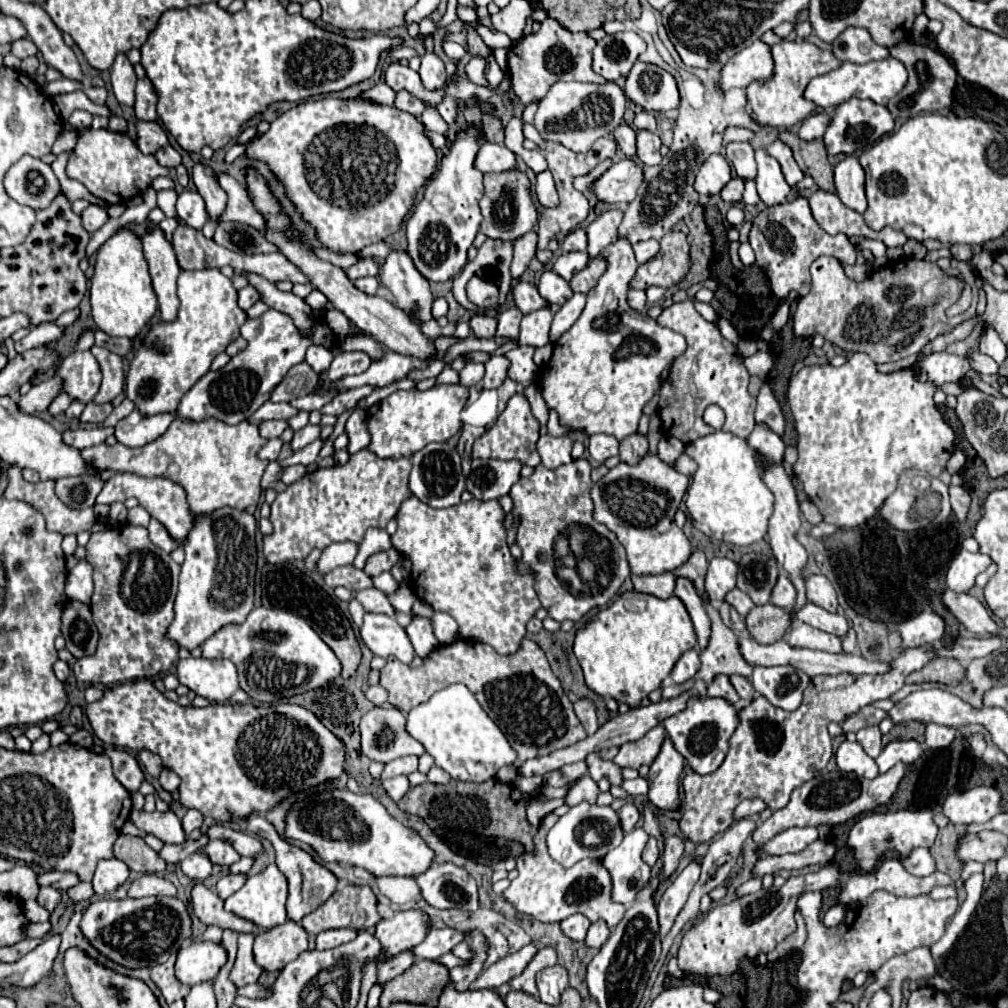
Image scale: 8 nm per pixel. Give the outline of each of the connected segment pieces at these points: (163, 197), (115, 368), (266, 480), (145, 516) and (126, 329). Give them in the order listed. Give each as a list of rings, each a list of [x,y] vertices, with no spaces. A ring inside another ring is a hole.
[[[160,190],[158,192],[158,206],[164,210],[166,216],[174,216],[174,204],[176,204],[176,190]]]
[[[92,346],[90,352],[94,354],[94,358],[98,360],[98,364],[102,368],[100,390],[92,402],[94,404],[112,402],[123,391],[125,377],[122,358],[106,348],[100,348],[100,346]]]
[[[274,460],[274,462],[268,464],[268,468],[266,468],[264,476],[262,476],[262,490],[274,486],[278,480],[280,480],[280,466],[278,466],[278,462]]]
[[[136,506],[136,508],[132,508],[130,512],[128,512],[128,522],[130,524],[138,524],[138,526],[148,526],[148,522],[150,522],[150,514],[148,514],[148,510],[144,510],[142,506]]]
[[[148,188],[144,194],[144,202],[140,206],[128,206],[120,218],[108,220],[100,230],[90,234],[90,242],[86,246],[88,260],[92,260],[94,252],[98,250],[90,282],[92,318],[96,326],[104,330],[108,336],[128,336],[128,338],[136,336],[158,308],[152,278],[148,272],[148,262],[142,254],[142,242],[130,228],[122,228],[134,222],[144,222],[154,206],[156,206],[156,190]]]

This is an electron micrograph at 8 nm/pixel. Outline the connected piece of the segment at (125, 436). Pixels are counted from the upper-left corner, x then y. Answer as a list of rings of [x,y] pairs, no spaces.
[[[134,410],[130,416],[122,418],[116,424],[116,438],[120,444],[130,446],[130,448],[138,448],[144,444],[154,442],[156,438],[160,438],[170,422],[176,418],[176,412],[168,412],[168,414],[154,414],[154,416],[142,416],[138,414],[138,410]]]

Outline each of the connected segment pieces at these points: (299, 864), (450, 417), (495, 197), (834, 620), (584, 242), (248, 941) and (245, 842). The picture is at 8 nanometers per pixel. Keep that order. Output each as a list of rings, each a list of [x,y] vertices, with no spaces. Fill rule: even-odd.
[[[254,814],[248,818],[248,830],[254,830],[256,836],[260,838],[266,838],[272,842],[272,846],[276,848],[276,856],[278,856],[278,862],[276,866],[280,868],[280,872],[288,878],[288,886],[290,886],[290,894],[288,894],[288,902],[286,902],[286,910],[288,910],[288,918],[294,920],[294,922],[300,922],[306,914],[314,912],[318,906],[322,906],[336,890],[338,886],[338,878],[328,870],[324,868],[320,862],[316,862],[308,852],[304,852],[302,848],[298,846],[292,846],[290,842],[286,842],[274,828],[274,824],[270,824],[264,816],[260,814]]]
[[[438,384],[430,390],[396,390],[388,398],[378,402],[378,412],[366,418],[366,428],[370,430],[370,446],[378,458],[398,460],[410,458],[414,452],[422,450],[430,442],[446,442],[460,428],[460,410],[468,400],[468,386],[462,384]]]
[[[520,170],[484,174],[484,198],[480,200],[480,210],[484,216],[484,224],[480,226],[480,230],[488,238],[498,238],[498,240],[516,240],[516,238],[524,236],[526,232],[530,232],[538,220],[538,212],[534,208],[532,196],[530,196],[530,180]],[[506,202],[512,206],[510,216],[500,214],[500,206],[504,206]]]
[[[806,602],[806,606],[802,606],[802,610],[796,610],[796,620],[806,622],[818,630],[824,630],[824,632],[830,632],[836,636],[844,636],[848,632],[848,622],[844,616],[840,616],[838,612],[830,614],[828,610],[814,606],[814,602]]]
[[[576,228],[576,230],[572,230],[568,236],[566,236],[566,240],[564,240],[564,244],[562,244],[562,250],[564,252],[572,252],[572,250],[586,250],[586,246],[588,246],[588,238],[586,238],[586,230],[584,228]]]
[[[240,934],[240,938],[238,938],[238,958],[230,972],[230,980],[238,988],[246,986],[246,984],[256,984],[262,974],[262,968],[254,962],[252,942],[254,942],[254,934]]]
[[[222,824],[210,826],[208,836],[228,842],[240,856],[260,856],[264,852],[264,846],[256,836],[246,834],[246,832],[238,832],[234,828],[226,828]]]

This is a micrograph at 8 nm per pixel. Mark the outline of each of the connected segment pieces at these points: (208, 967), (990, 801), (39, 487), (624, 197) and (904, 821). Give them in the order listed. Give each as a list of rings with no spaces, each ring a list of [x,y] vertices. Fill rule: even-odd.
[[[192,942],[178,952],[176,978],[186,986],[210,982],[226,964],[226,950],[214,942]]]
[[[990,786],[954,792],[944,800],[940,810],[952,824],[986,822],[1000,812],[1000,792]]]
[[[10,466],[8,470],[8,488],[4,492],[8,500],[24,500],[40,510],[46,518],[46,526],[52,532],[62,536],[78,534],[82,530],[90,530],[96,524],[94,510],[72,510],[68,508],[56,494],[54,482],[44,480],[30,484],[22,478],[22,468]]]
[[[620,160],[592,184],[592,192],[608,204],[630,204],[642,184],[642,168],[636,160]]]
[[[898,810],[898,812],[867,813],[852,826],[848,836],[848,846],[854,848],[860,868],[874,870],[884,850],[896,850],[900,856],[908,854],[916,846],[930,848],[936,838],[938,826],[934,822],[932,810]]]

